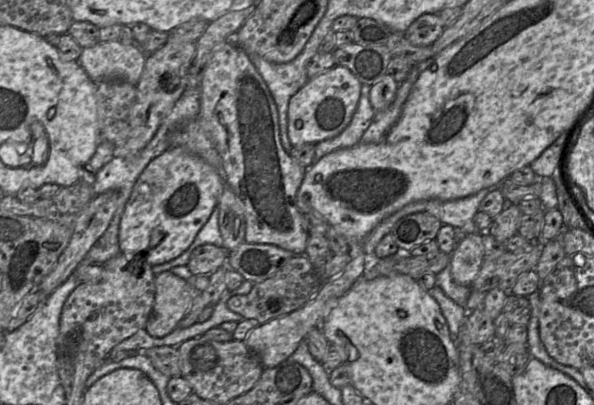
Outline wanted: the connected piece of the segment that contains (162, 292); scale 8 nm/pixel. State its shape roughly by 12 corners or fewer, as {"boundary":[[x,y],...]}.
{"boundary":[[165,271],[145,329],[161,338],[178,327],[198,293]]}

